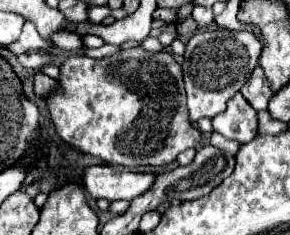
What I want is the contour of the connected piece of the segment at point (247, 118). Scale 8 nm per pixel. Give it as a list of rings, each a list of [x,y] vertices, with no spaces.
[[[237,93],[225,113],[219,113],[217,117],[211,119],[213,131],[221,133],[227,139],[233,139],[237,143],[249,143],[255,137],[257,131],[257,111],[245,103],[245,97]]]

